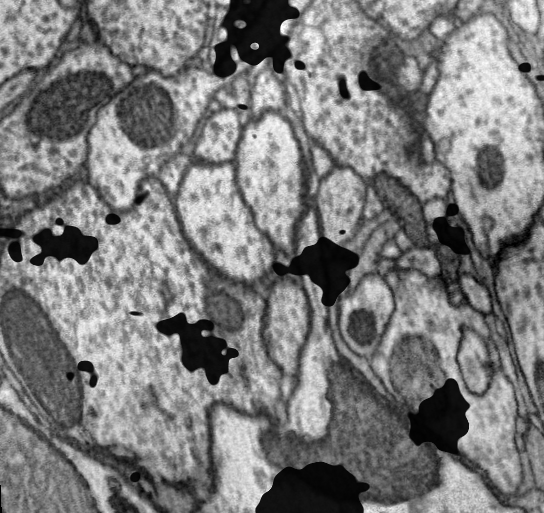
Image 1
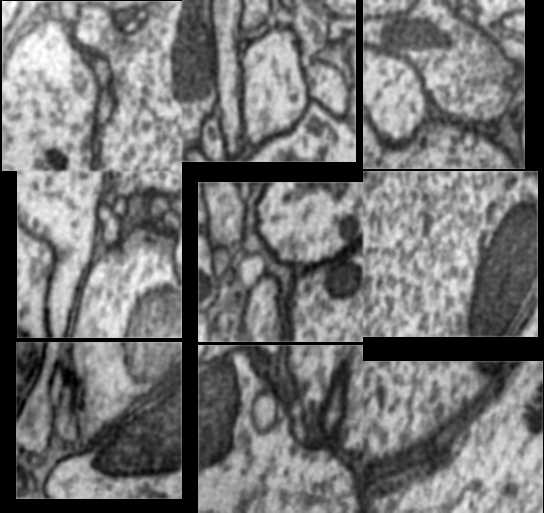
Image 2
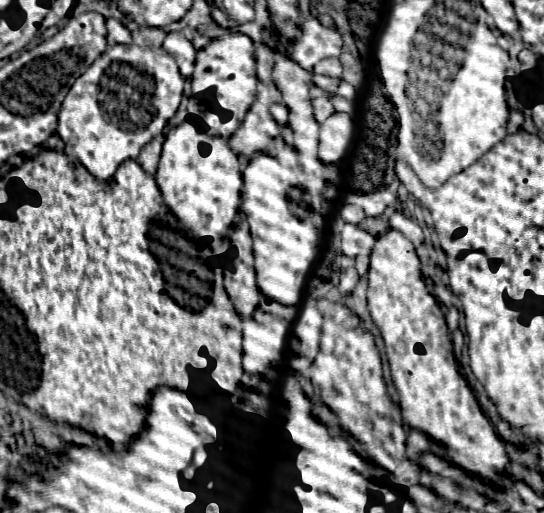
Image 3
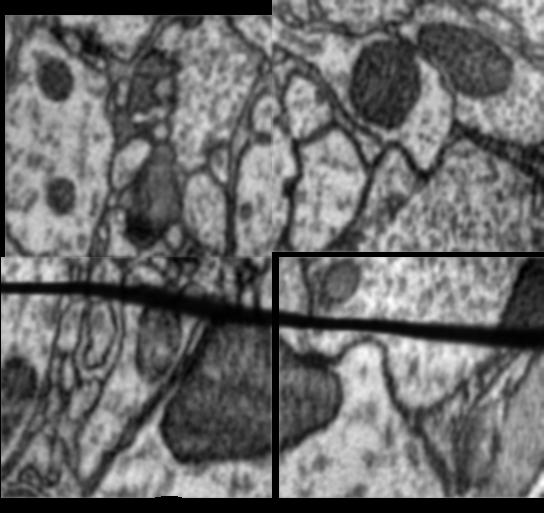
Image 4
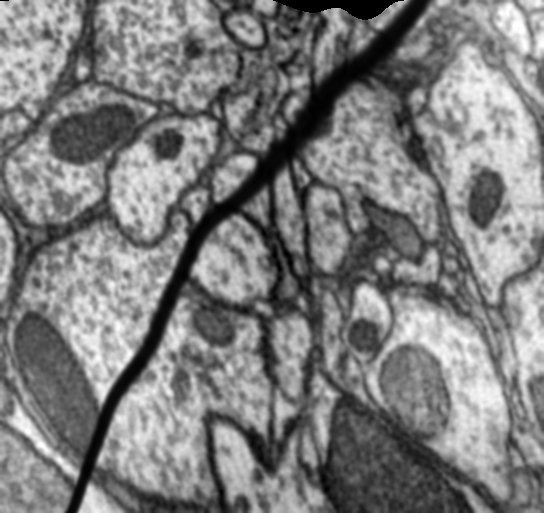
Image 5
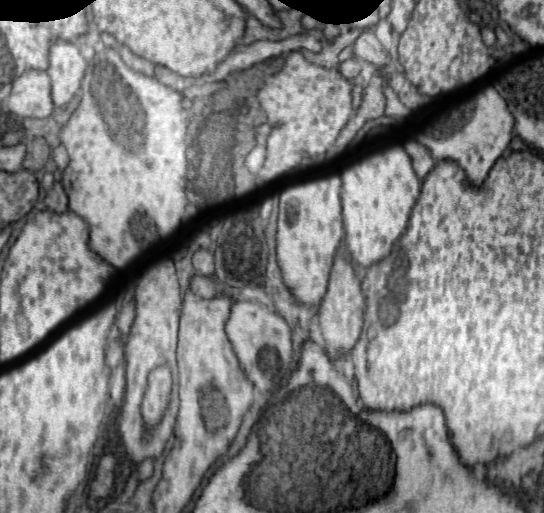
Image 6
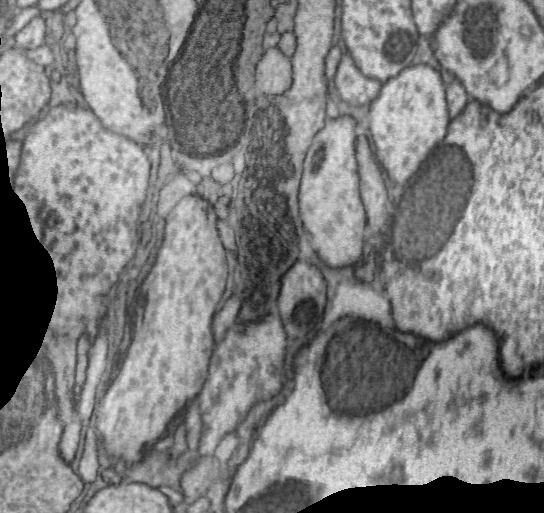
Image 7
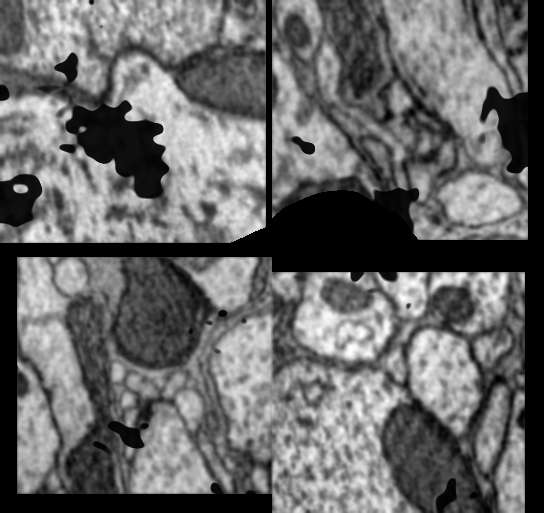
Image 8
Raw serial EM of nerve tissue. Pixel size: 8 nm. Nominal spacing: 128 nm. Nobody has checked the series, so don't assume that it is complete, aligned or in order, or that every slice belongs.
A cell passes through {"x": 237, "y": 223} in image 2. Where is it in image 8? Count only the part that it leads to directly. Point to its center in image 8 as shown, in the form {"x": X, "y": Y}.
{"x": 71, "y": 277}

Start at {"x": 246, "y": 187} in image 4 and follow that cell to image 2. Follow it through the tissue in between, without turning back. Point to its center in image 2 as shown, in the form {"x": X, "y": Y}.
{"x": 273, "y": 91}

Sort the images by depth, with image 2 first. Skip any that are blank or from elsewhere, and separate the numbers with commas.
2, 5, 1, 4, 6, 3, 7, 8

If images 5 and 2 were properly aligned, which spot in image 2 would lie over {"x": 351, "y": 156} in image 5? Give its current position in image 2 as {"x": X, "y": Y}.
{"x": 169, "y": 111}

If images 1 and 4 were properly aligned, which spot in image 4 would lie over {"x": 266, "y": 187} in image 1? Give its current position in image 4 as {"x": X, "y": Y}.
{"x": 276, "y": 181}

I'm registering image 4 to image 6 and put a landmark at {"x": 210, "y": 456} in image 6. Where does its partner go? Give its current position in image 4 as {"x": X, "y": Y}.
{"x": 154, "y": 386}

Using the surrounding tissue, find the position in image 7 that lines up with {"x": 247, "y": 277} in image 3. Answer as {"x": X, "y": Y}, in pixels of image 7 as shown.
{"x": 367, "y": 227}

